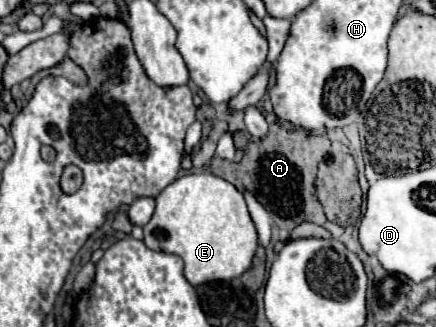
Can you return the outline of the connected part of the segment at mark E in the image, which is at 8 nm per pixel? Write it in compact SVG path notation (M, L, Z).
M186 173L184 177L170 183L160 197L156 197L156 211L152 219L144 225L144 243L154 251L174 253L184 259L184 277L190 285L202 285L208 281L230 281L240 277L252 263L254 251L258 247L256 227L250 219L244 195L226 179L210 173Z

